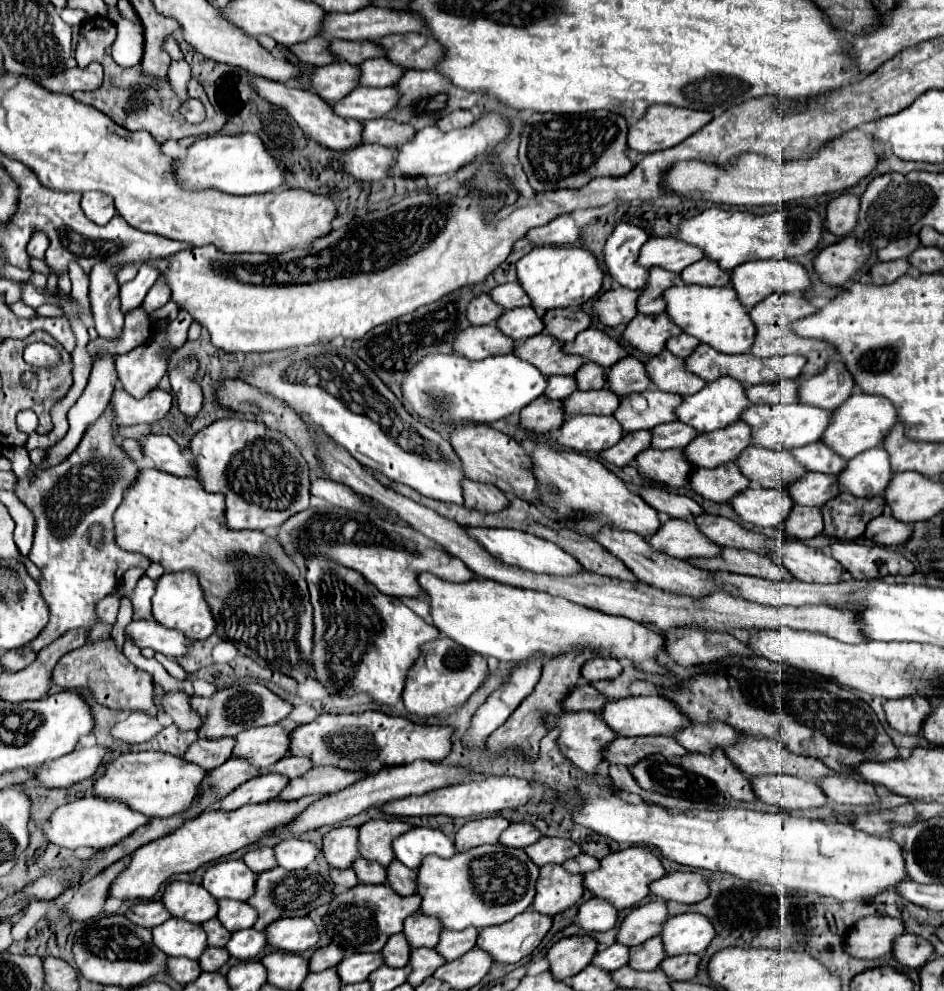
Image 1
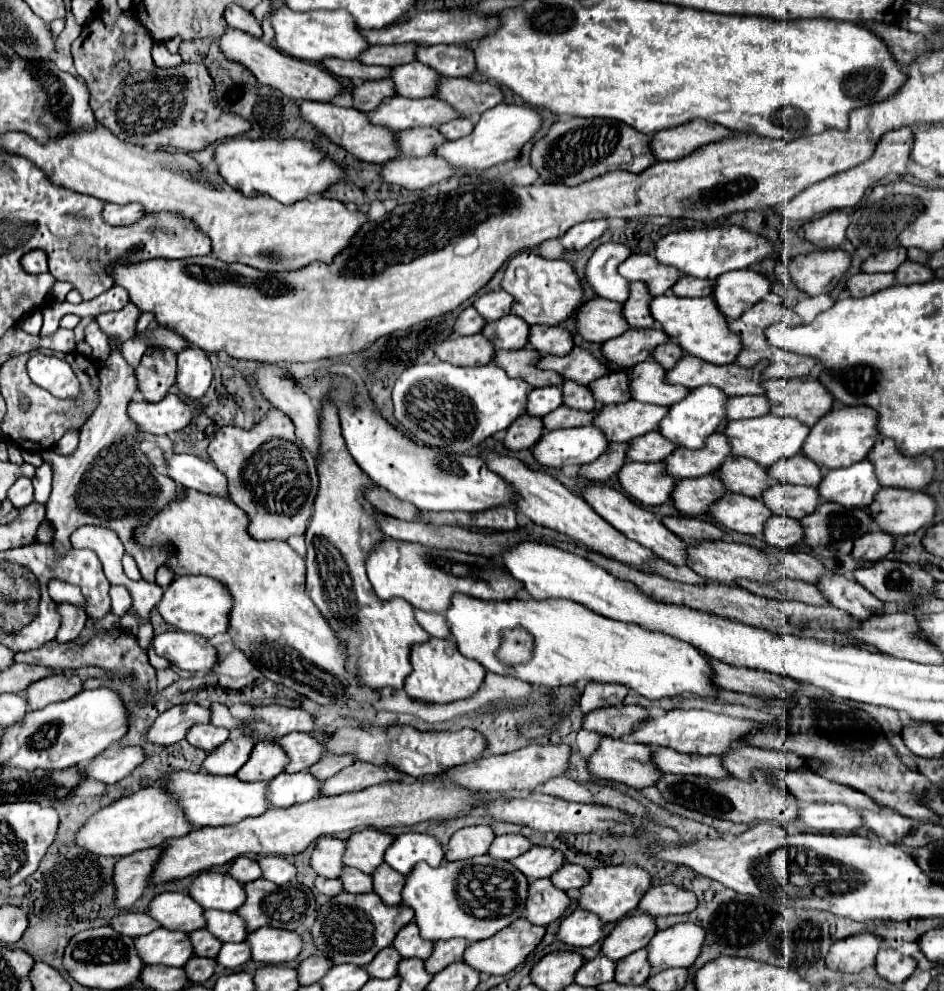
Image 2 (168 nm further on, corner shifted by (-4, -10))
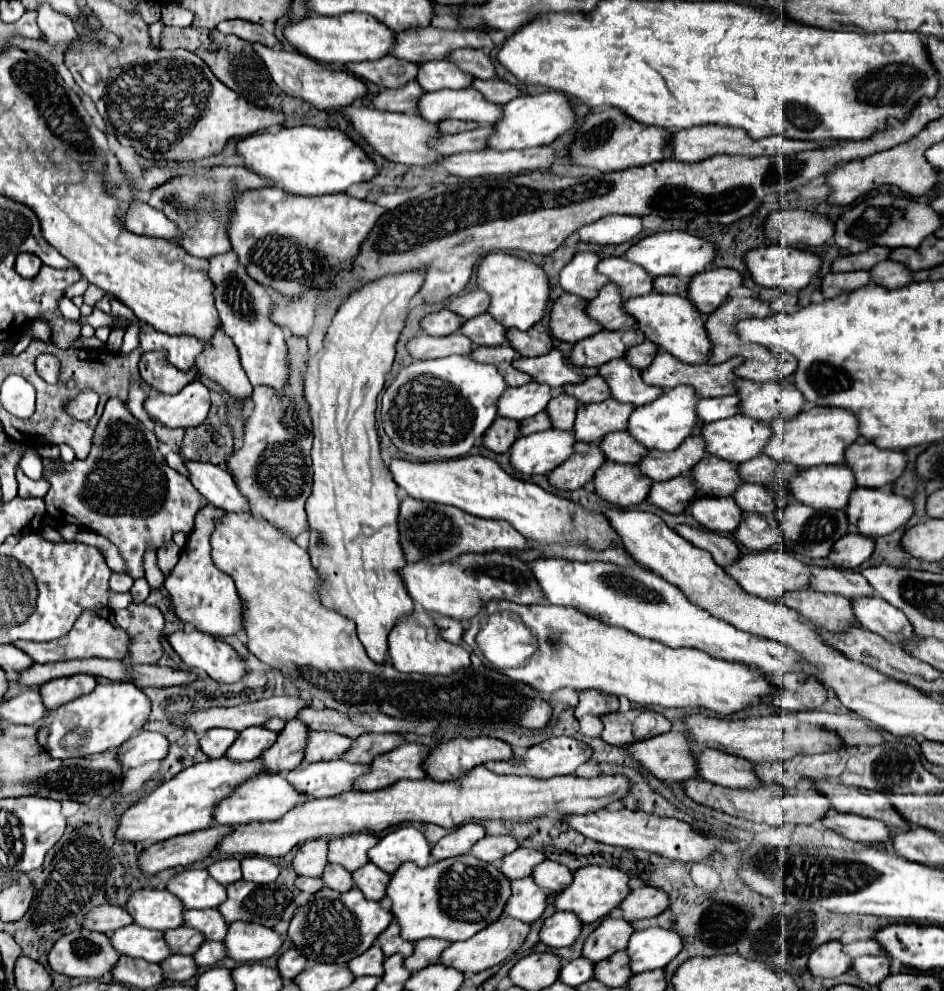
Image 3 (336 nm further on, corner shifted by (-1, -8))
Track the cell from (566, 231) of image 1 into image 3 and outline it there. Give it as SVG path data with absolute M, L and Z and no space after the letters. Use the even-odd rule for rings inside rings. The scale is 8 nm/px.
M611 214L605 216L589 226L583 226L577 236L583 242L595 242L595 244L623 244L633 240L643 230L643 218L641 216L621 216Z

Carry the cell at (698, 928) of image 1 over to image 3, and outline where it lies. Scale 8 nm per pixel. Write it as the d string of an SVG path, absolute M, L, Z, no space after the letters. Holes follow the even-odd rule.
M647 928L633 932L627 944L631 972L641 974L655 968L665 968L683 948L681 936L665 928Z

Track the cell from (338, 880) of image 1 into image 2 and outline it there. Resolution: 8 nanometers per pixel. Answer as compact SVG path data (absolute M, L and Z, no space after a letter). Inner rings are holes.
M320 876L316 878L316 888L318 888L318 892L322 892L326 896L336 896L342 892L340 880L328 880L328 878L320 878Z

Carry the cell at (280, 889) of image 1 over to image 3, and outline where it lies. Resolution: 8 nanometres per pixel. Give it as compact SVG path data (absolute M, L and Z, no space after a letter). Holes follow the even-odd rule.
M233 882L227 886L227 900L221 902L221 906L217 908L221 912L221 916L225 918L227 924L235 922L235 920L245 920L245 922L255 922L267 928L273 928L279 920L291 920L295 914L295 904L291 900L291 892L285 890L283 886L275 886L273 884L253 884L253 882Z

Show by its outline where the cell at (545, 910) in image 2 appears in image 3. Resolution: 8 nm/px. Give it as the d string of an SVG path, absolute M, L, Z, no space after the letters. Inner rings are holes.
M533 878L513 880L511 896L509 902L505 904L505 916L531 924L537 918L541 918L545 904L547 904L547 894L533 882Z

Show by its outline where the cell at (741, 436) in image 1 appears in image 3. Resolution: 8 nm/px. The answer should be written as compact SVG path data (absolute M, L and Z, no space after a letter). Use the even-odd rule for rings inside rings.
M689 436L681 446L673 452L661 452L661 450L651 450L639 464L637 468L641 474L649 476L653 482L663 482L671 480L675 476L681 476L693 468L701 458L705 456L705 444L699 436Z

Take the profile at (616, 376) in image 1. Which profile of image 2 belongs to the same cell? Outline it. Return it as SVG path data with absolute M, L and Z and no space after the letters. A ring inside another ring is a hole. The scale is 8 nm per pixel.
M612 372L606 374L590 384L590 390L600 406L614 404L614 402L628 402L630 396L630 384L626 372Z

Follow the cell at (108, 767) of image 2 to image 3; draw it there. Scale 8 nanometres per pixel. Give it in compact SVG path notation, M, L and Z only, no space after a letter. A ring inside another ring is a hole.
M141 730L133 738L129 738L117 752L123 768L137 768L151 760L163 760L169 752L169 740L159 732Z

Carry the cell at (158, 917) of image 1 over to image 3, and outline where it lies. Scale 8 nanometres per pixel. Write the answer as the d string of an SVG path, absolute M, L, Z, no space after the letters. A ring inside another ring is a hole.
M103 904L103 906L89 910L89 914L83 918L81 926L87 930L109 934L109 932L115 932L117 928L129 926L129 924L133 924L133 918L125 912L125 908Z

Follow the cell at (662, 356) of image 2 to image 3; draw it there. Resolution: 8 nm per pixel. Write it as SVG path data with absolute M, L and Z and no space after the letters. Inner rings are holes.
M645 340L645 342L629 348L627 354L625 354L625 360L627 360L631 366L637 366L639 370L643 370L643 368L647 368L647 366L653 362L653 356L655 356L655 354L657 354L657 346L655 346L653 342Z

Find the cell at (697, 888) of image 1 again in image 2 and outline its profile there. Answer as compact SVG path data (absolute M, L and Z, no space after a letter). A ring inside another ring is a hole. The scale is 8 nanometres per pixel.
M662 884L652 886L640 900L638 908L652 916L668 916L668 914L688 914L696 908L696 904L698 898L694 892L674 884Z

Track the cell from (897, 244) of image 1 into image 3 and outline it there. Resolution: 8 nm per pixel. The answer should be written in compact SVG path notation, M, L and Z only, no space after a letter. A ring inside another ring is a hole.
M873 246L869 250L863 250L861 254L847 254L839 256L831 264L831 272L853 272L853 270L871 270L875 264L887 260L889 248L885 246Z

